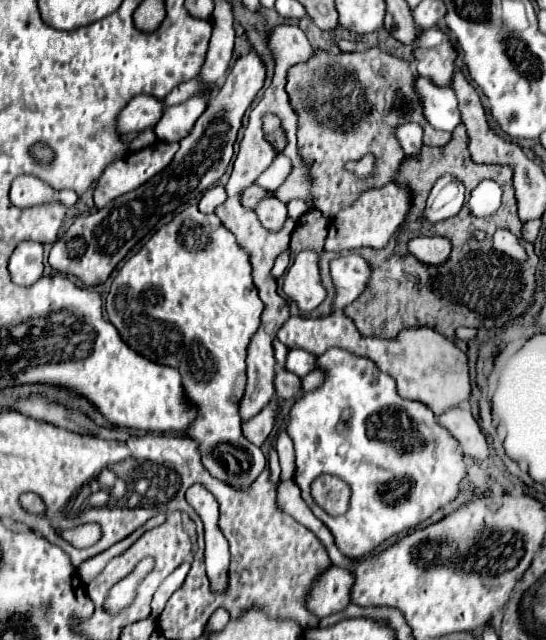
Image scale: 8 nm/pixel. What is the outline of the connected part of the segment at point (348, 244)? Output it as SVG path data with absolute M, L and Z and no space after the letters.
M387 184L385 188L373 188L361 194L357 204L343 208L337 214L337 220L331 220L329 234L327 234L324 250L328 252L341 252L341 250L355 250L355 248L382 249L391 240L391 236L401 228L411 208L409 188L401 184Z

